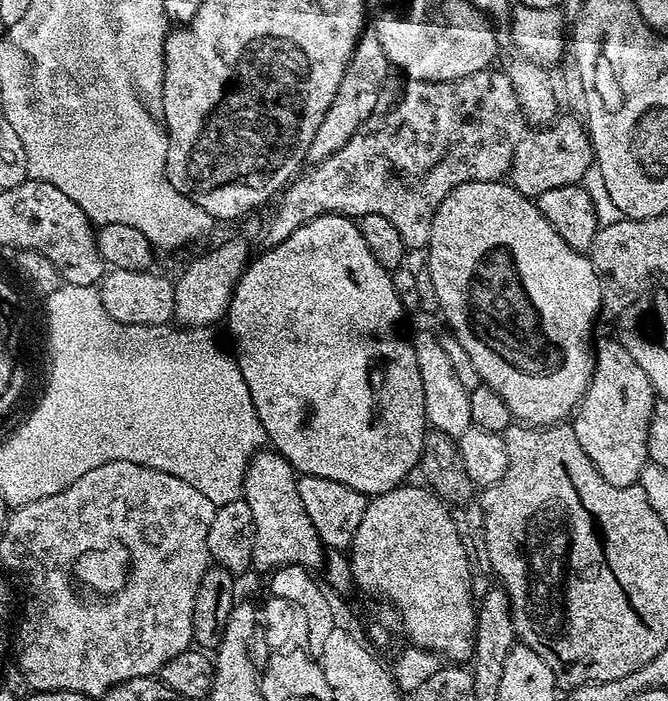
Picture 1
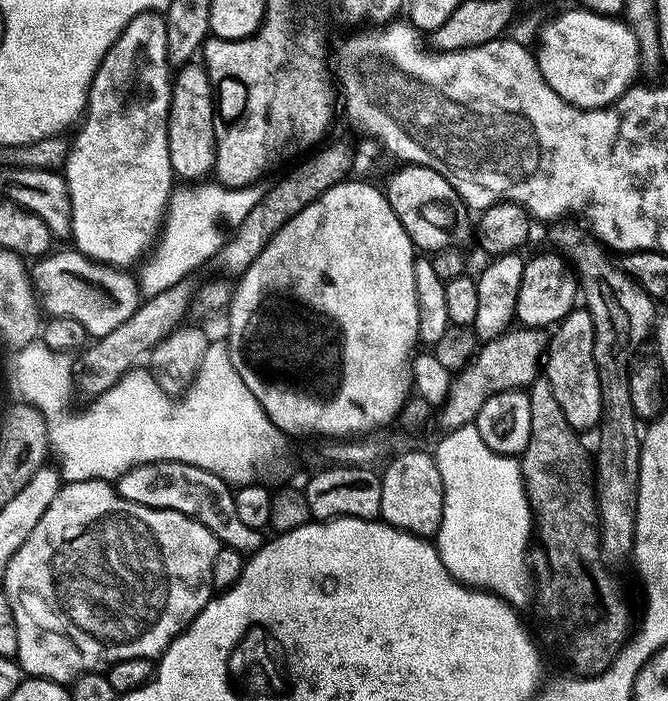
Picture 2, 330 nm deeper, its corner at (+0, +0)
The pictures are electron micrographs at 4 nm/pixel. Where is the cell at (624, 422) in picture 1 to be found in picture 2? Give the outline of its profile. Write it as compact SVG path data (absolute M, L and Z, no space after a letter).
M573 307L555 325L546 349L546 378L550 382L550 390L554 390L554 398L558 398L558 406L562 406L562 414L569 426L583 430L595 429L599 425L602 390L598 386L598 370L594 362L594 322L587 308Z

